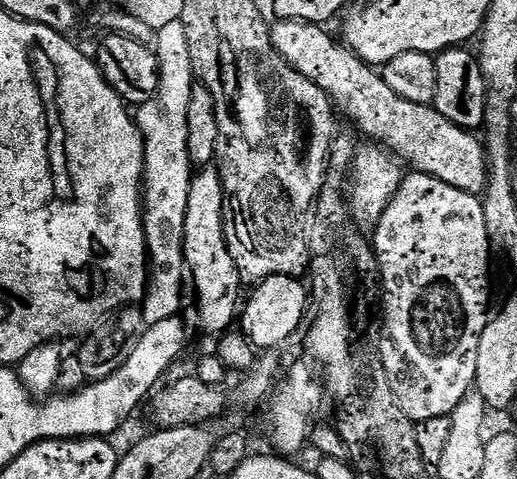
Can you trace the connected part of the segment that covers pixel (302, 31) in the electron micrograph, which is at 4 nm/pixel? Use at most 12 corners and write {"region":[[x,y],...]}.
{"region":[[280,19],[289,66],[415,172],[487,188],[483,140],[402,97],[321,25]]}

